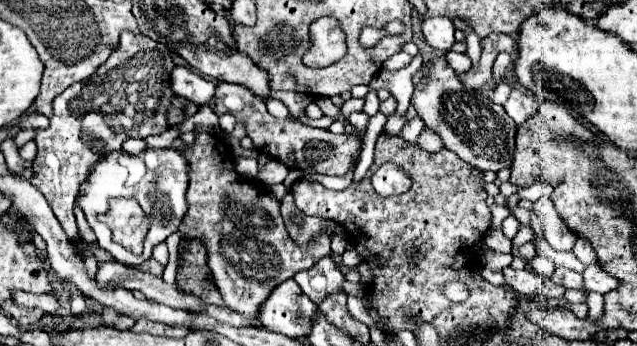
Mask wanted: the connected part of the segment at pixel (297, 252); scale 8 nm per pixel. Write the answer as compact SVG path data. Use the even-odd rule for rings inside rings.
M194 131L194 135L194 143L184 149L190 165L190 185L186 193L188 213L178 233L186 239L198 239L206 249L208 267L224 303L244 315L256 317L266 293L330 255L330 235L322 233L310 247L298 247L284 229L280 203L262 185L254 185L244 177L240 181L228 145L206 131Z

